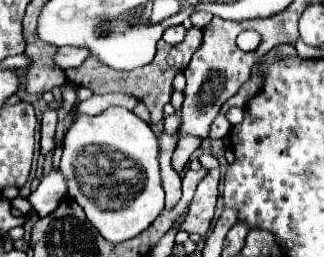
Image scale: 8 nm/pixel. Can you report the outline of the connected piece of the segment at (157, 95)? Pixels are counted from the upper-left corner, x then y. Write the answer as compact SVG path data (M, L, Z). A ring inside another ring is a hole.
M190 28L188 34L186 34L186 38L184 38L184 42L180 42L176 46L160 40L156 58L148 66L136 68L132 72L120 72L120 70L108 68L106 64L102 64L102 62L98 62L94 58L88 58L82 66L68 68L66 70L66 78L72 80L78 86L82 84L82 86L90 88L94 94L108 94L108 92L126 92L126 94L132 94L140 102L146 104L146 108L150 110L152 122L158 122L158 120L162 120L162 106L166 102L170 102L170 98L172 98L172 80L174 80L174 76L188 66L192 54L200 48L200 44L202 44L202 31L198 30L198 28ZM96 88L100 88L100 90L96 90Z

